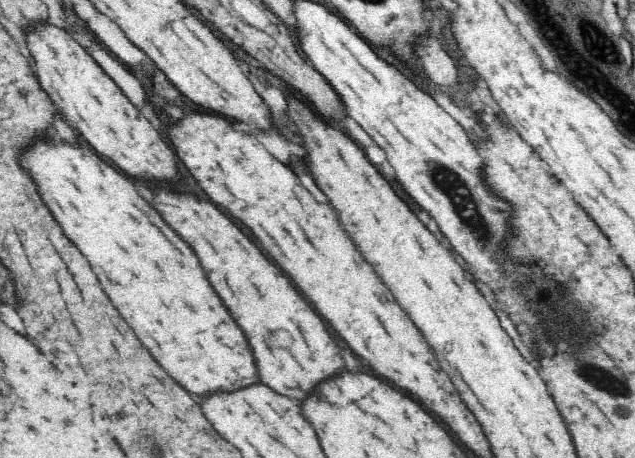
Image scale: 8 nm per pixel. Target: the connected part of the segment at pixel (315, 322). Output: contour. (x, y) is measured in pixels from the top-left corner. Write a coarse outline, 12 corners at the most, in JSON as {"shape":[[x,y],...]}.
{"shape":[[158,185],[264,385],[306,399],[344,361],[320,317],[212,203]]}

